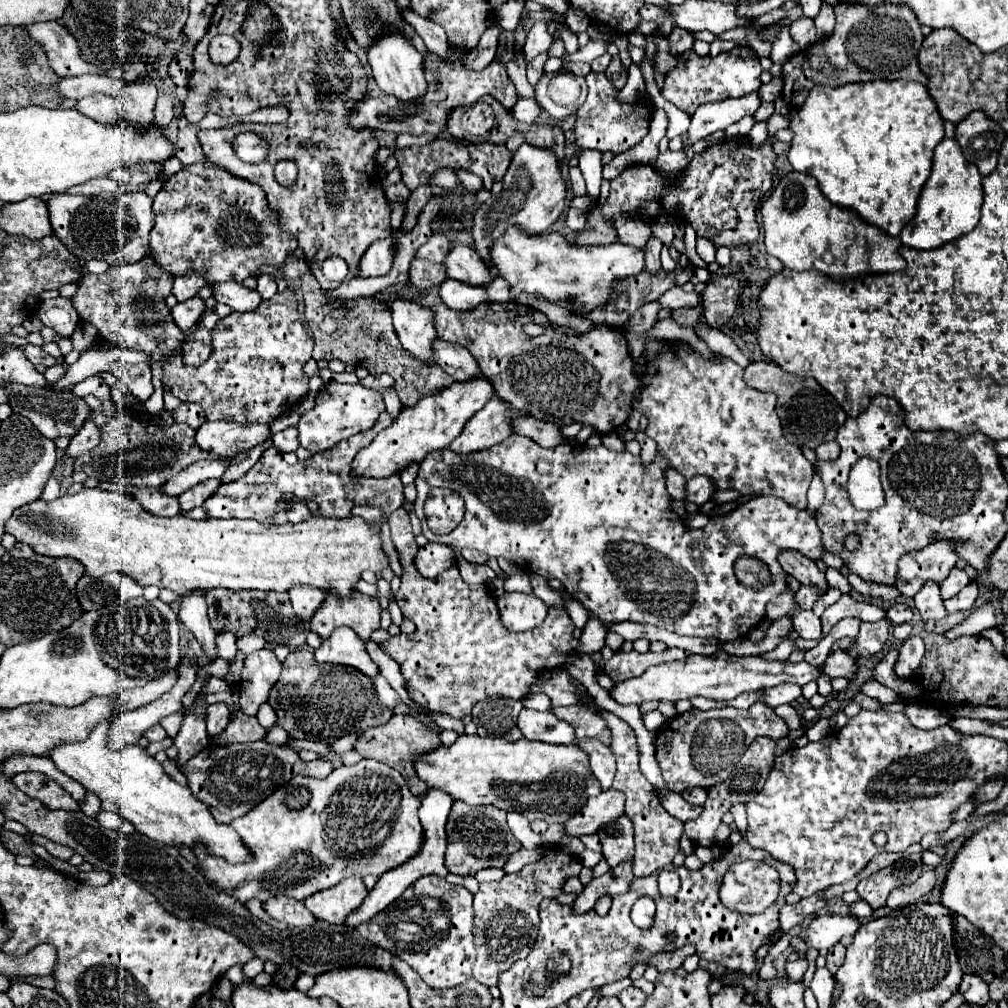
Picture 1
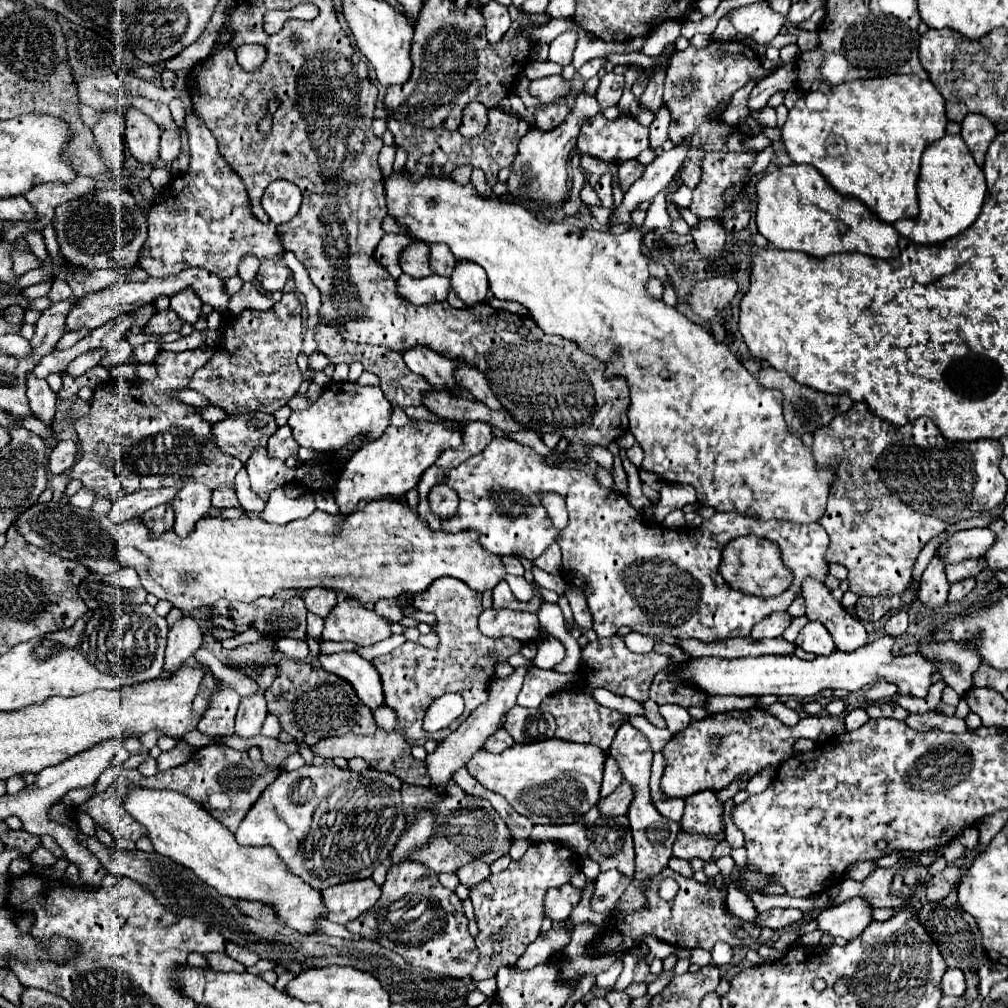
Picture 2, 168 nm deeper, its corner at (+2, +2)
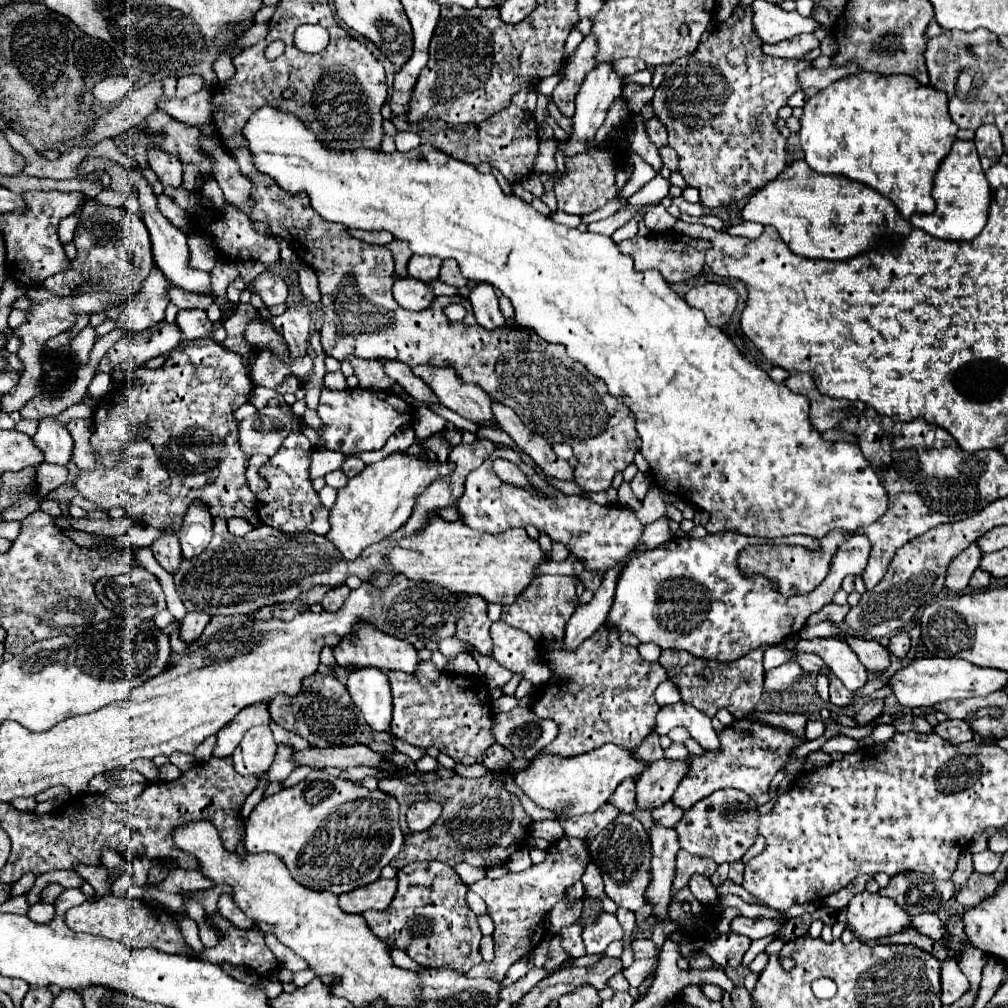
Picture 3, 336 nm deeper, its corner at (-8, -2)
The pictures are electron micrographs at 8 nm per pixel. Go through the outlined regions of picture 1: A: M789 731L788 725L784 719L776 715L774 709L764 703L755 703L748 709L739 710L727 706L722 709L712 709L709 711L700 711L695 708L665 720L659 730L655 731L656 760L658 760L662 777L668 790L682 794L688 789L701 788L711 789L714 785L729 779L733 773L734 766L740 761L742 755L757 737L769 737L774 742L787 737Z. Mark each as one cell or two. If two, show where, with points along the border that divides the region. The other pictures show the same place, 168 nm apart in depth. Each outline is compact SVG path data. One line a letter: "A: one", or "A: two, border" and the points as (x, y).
A: one

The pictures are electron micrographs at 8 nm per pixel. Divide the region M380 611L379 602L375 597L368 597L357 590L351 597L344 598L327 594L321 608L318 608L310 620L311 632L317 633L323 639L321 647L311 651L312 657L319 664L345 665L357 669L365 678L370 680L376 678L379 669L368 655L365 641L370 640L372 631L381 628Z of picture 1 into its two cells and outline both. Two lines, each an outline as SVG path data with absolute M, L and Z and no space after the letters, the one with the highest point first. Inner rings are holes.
M355 590L351 597L327 594L326 600L313 615L311 632L326 639L338 628L350 628L362 641L369 641L372 631L381 628L379 602L375 597Z
M350 628L333 631L322 641L321 647L311 651L311 655L319 664L345 665L357 669L370 680L379 675L378 666L368 655L365 642Z

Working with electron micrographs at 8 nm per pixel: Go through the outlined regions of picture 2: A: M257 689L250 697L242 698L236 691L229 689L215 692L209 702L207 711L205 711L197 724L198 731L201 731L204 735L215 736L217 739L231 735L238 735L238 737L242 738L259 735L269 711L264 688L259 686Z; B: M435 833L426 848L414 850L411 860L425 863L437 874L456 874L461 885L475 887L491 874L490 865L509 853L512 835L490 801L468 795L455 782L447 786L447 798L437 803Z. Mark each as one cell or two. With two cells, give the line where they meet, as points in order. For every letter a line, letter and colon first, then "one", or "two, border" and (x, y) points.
A: two, border (241, 698), (234, 717), (235, 734)
B: two, border (489, 865), (486, 862), (475, 860), (464, 864), (456, 873)

